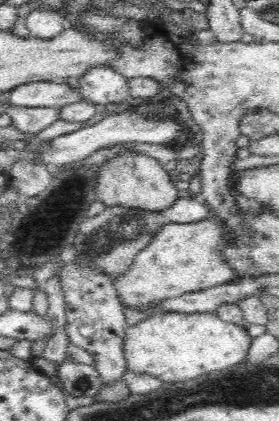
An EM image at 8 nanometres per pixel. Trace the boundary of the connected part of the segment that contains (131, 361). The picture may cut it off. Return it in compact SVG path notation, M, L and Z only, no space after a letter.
M202 312L193 315L169 313L155 315L135 326L129 327L125 339L125 358L127 367L135 371L144 371L160 377L165 384L188 382L189 379L199 378L200 375L212 373L239 365L249 357L253 341L248 333L247 325L228 323L221 320L216 312Z

